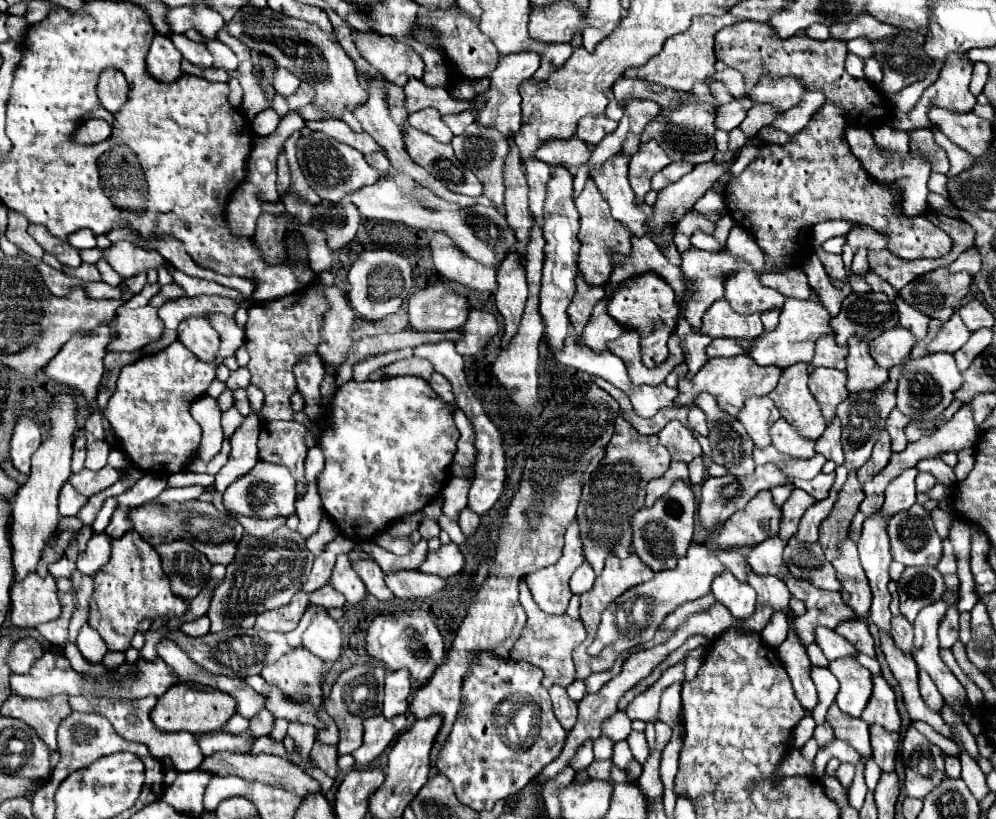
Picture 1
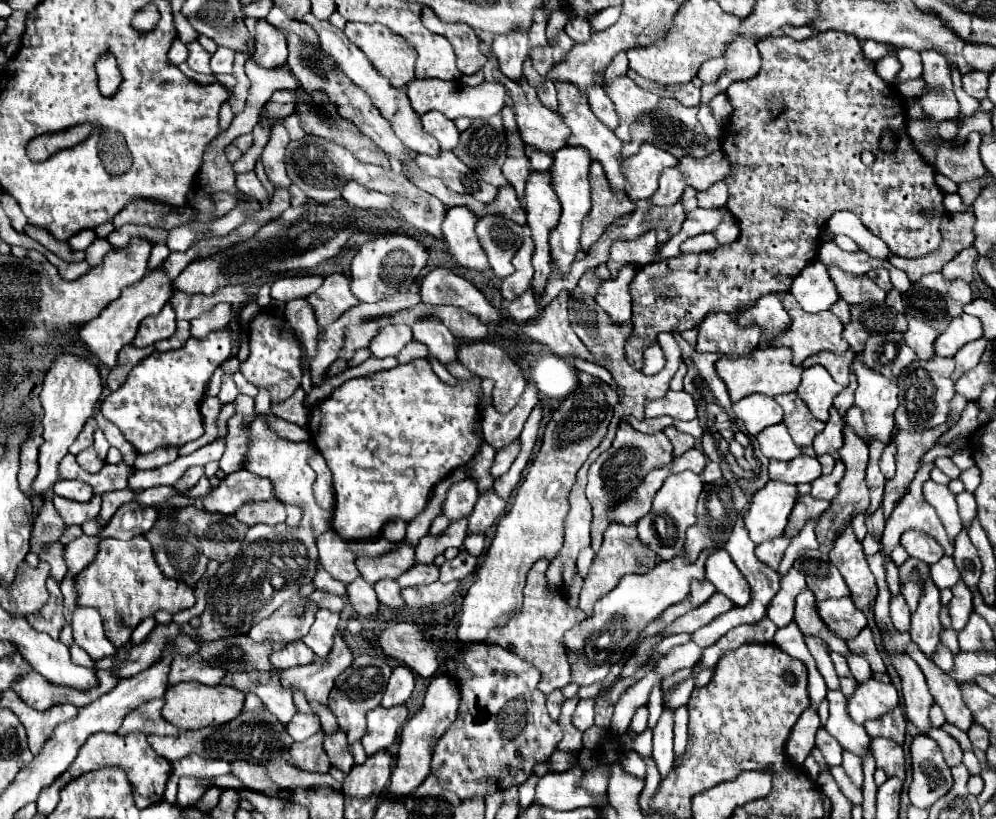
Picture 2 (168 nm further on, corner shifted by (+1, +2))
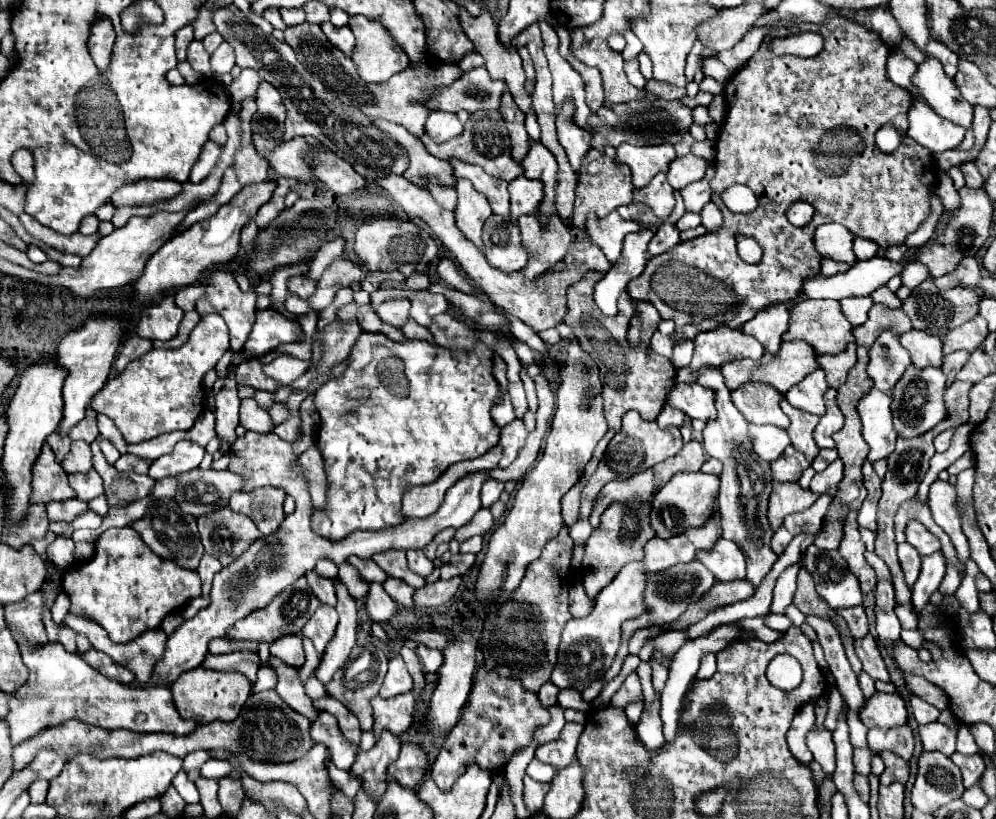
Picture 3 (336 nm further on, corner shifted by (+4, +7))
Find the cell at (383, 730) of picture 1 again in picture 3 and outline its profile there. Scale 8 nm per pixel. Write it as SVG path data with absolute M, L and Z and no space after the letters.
M411 692L389 698L389 700L375 696L371 700L373 718L375 718L375 724L373 724L375 738L379 738L383 730L393 732L395 736L409 730L413 724L413 704L415 704L415 698Z

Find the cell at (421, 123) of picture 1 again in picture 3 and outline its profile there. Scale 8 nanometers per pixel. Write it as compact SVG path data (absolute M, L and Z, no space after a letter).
M429 112L425 130L435 142L447 142L463 132L463 124L451 112Z

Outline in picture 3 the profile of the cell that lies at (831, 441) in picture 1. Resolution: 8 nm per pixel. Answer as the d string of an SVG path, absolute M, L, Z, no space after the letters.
M829 388L827 390L827 394L825 394L825 406L827 406L827 414L819 420L819 424L817 424L817 428L815 428L815 442L817 442L817 446L819 448L835 448L835 442L833 442L833 434L837 432L837 430L841 430L841 426L843 426L843 414L841 414L841 410L837 408L837 404L835 404L835 390L833 388Z

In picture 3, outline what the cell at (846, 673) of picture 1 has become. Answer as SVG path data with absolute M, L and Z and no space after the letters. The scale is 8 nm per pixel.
M875 692L871 698L865 700L861 712L859 712L859 720L867 726L879 726L879 728L895 728L907 722L907 710L905 710L905 702L903 698L893 692L893 694L885 694L885 692Z

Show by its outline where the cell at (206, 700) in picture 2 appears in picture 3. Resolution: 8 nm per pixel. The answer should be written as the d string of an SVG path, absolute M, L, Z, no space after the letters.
M193 668L185 674L181 674L173 684L171 684L171 694L175 708L181 718L193 720L195 724L209 724L215 720L231 722L239 716L241 706L251 694L251 682L245 680L241 674L223 674L223 672L213 672L213 670L203 670L203 668Z

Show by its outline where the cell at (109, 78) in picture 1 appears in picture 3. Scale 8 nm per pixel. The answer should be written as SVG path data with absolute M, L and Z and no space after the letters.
M99 18L97 24L93 24L93 32L91 32L91 38L89 38L89 52L91 52L91 58L93 58L95 66L101 72L105 72L111 64L113 42L115 42L113 26L109 24L109 20Z

